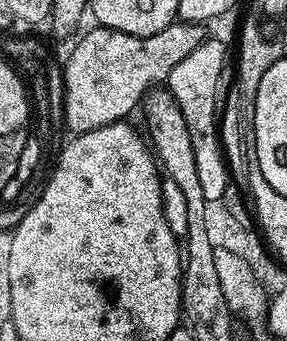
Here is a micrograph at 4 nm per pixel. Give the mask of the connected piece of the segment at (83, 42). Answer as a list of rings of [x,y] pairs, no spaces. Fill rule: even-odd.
[[[182,21],[145,36],[98,25],[92,28],[76,43],[67,63],[62,64],[63,123],[75,135],[126,120],[144,96],[156,85],[166,84],[171,70],[207,38],[204,24]]]

